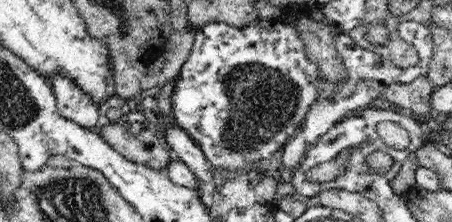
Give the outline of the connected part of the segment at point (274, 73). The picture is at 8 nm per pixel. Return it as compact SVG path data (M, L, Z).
M259 19L257 23L245 29L231 28L225 24L201 25L195 32L194 38L195 40L191 53L189 53L189 59L187 59L187 62L182 67L178 88L175 89L174 109L175 118L179 119L179 126L183 126L191 134L191 137L195 138L195 141L198 141L209 164L217 168L225 168L227 172L231 169L245 171L245 165L249 162L254 163L256 160L270 159L273 153L282 149L287 138L293 136L295 130L303 124L307 112L307 105L311 105L316 99L316 83L314 83L313 78L317 78L320 73L317 67L311 61L308 61L305 58L305 54L302 53L301 42L299 42L295 30L289 28L285 22L275 21L274 23L271 19Z

